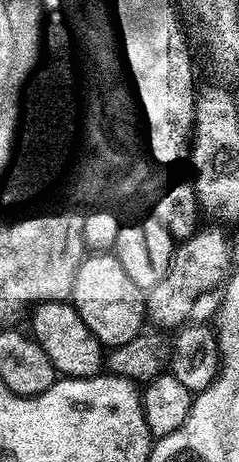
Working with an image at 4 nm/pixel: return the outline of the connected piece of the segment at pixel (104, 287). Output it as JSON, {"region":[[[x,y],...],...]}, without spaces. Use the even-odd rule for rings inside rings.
{"region":[[[95,251],[80,260],[74,270],[75,282],[71,285],[70,304],[81,315],[85,327],[93,331],[93,335],[104,347],[114,347],[129,343],[145,329],[147,302],[144,290],[129,279],[125,267],[111,251]]]}

